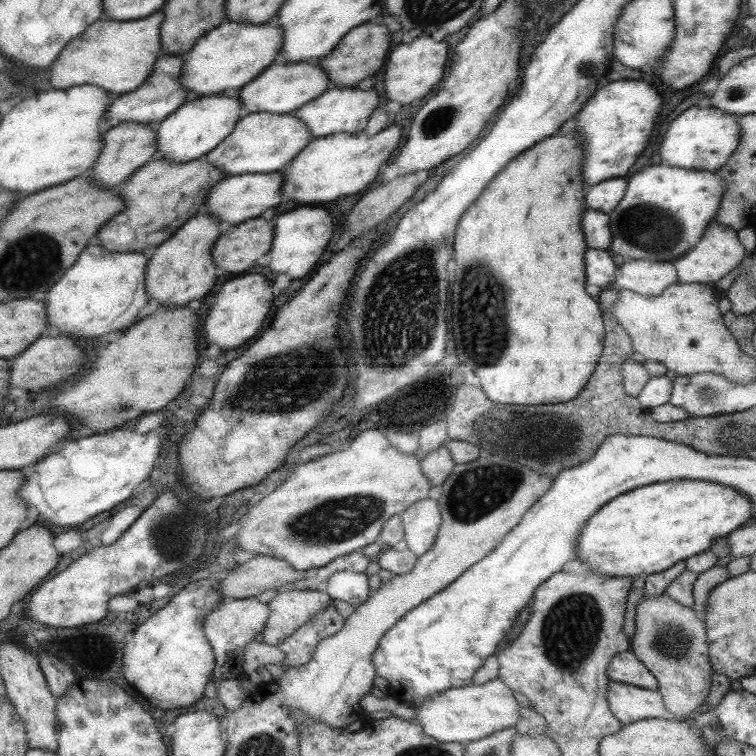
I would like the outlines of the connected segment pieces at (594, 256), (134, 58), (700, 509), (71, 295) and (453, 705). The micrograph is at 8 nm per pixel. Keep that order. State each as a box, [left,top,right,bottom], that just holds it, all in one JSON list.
[[586,248,619,298],[50,8,165,96],[577,480,753,577],[46,236,149,338],[416,678,521,743]]

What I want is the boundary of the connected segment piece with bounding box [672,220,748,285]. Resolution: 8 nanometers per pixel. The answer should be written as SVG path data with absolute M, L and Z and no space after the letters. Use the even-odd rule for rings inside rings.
M714 220L708 225L700 242L697 242L697 245L686 254L674 259L672 264L676 267L680 283L713 285L726 274L730 274L747 256L748 252L738 241L737 230Z

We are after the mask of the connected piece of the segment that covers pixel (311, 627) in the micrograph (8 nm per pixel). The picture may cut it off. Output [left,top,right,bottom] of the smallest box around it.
[278,602,343,667]

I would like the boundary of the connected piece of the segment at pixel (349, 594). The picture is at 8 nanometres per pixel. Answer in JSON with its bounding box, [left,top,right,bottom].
[326,570,371,607]

